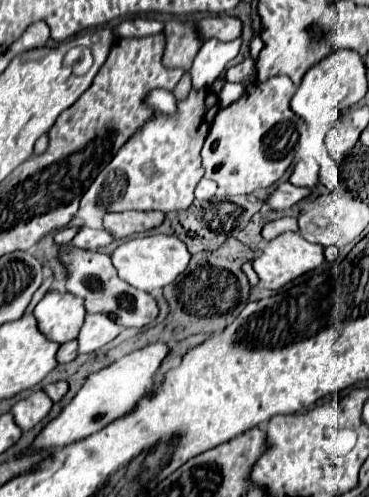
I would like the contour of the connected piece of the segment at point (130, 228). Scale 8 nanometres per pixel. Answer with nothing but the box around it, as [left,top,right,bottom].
[103,212,163,238]

